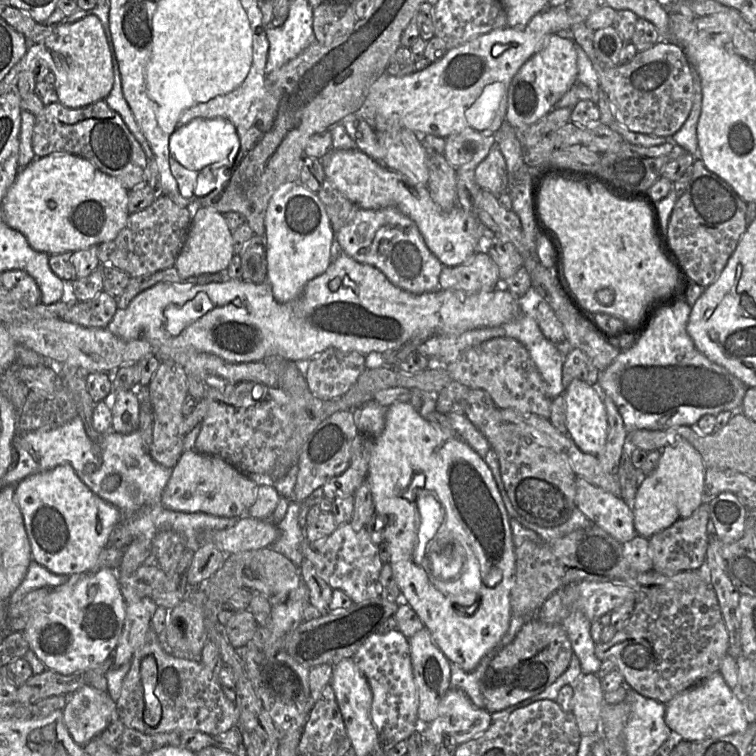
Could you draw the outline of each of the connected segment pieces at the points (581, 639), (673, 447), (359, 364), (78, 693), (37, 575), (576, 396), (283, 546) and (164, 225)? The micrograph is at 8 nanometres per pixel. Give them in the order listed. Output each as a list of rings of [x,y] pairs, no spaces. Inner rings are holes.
[[[572,609],[563,620],[574,654],[580,660],[583,675],[597,674],[602,661],[595,655],[596,643],[591,634],[591,621],[580,609]]]
[[[677,440],[665,446],[656,470],[643,477],[637,489],[633,513],[638,536],[649,539],[676,521],[690,517],[703,502],[706,470],[700,453],[688,441]]]
[[[329,348],[303,365],[311,393],[321,400],[346,394],[365,370],[365,355]]]
[[[84,685],[69,696],[62,713],[70,736],[83,746],[116,719],[116,701],[107,691]]]
[[[31,561],[25,577],[19,586],[11,593],[6,605],[15,604],[28,592],[38,588],[54,588],[66,582],[68,576],[49,571],[36,561]]]
[[[573,380],[565,389],[567,435],[585,453],[597,456],[608,436],[605,404],[598,385]]]
[[[290,501],[287,512],[276,525],[279,530],[277,540],[269,546],[271,549],[283,554],[295,565],[299,566],[303,560],[301,553],[302,543],[305,539],[304,527],[298,522],[300,503]]]
[[[161,196],[144,210],[130,214],[125,227],[112,241],[97,246],[101,265],[109,265],[127,273],[130,278],[147,276],[174,267],[186,240],[192,213],[175,204],[168,196]]]

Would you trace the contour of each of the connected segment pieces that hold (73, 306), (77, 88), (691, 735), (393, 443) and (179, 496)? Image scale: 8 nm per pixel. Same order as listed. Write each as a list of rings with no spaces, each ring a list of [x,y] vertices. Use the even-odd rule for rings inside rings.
[[[104,290],[91,300],[75,300],[73,303],[66,304],[69,309],[63,320],[83,327],[105,328],[118,310],[116,298]]]
[[[87,16],[75,23],[58,24],[43,42],[29,45],[22,59],[4,77],[4,83],[17,83],[20,73],[35,70],[37,64],[46,64],[55,76],[58,103],[68,108],[81,108],[104,100],[113,82],[113,65],[107,38],[96,16]]]
[[[716,672],[672,698],[666,704],[665,723],[683,739],[696,741],[744,732],[750,722],[744,704],[726,684],[721,673]]]
[[[400,402],[387,407],[385,425],[382,433],[374,439],[372,452],[369,460],[369,469],[366,480],[372,493],[375,513],[387,518],[384,528],[384,541],[388,546],[390,556],[389,564],[393,575],[400,587],[403,600],[410,604],[420,617],[438,648],[450,660],[458,664],[465,671],[473,671],[481,659],[498,643],[507,633],[513,616],[511,607],[511,590],[516,581],[516,556],[513,534],[510,527],[510,517],[505,509],[503,500],[498,490],[490,468],[484,460],[461,438],[448,436],[434,428],[431,423],[424,419],[417,410],[409,403]],[[450,542],[459,542],[464,550],[464,566],[460,575],[450,581],[442,581],[434,577],[430,567],[429,554],[432,551],[440,552]]]
[[[195,449],[184,450],[162,492],[161,503],[171,510],[241,517],[256,499],[260,478],[248,475],[223,458]]]

